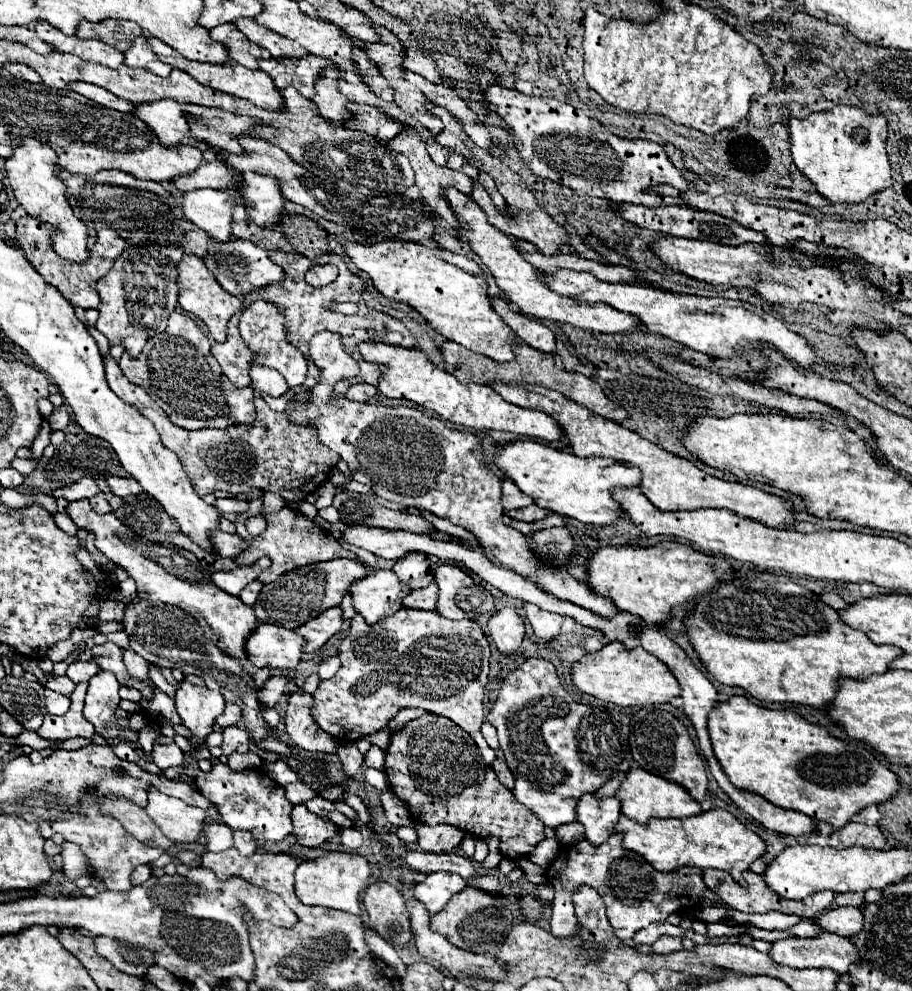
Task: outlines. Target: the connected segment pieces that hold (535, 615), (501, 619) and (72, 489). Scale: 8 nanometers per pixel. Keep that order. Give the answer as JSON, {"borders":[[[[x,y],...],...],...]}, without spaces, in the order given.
{"borders":[[[[525,602],[523,608],[525,608],[525,612],[527,612],[527,620],[529,620],[531,628],[535,630],[535,636],[537,636],[537,638],[551,640],[551,638],[555,638],[555,636],[559,634],[565,616],[543,612],[539,606],[533,606],[531,602]]],[[[503,608],[497,614],[493,614],[489,618],[487,628],[493,644],[505,654],[515,652],[525,636],[525,622],[515,608]]],[[[83,476],[79,482],[67,486],[67,488],[59,488],[59,490],[53,490],[51,496],[55,498],[67,498],[69,502],[73,500],[81,500],[81,498],[93,498],[95,494],[99,494],[99,486],[95,484],[95,478],[91,476]]]]}

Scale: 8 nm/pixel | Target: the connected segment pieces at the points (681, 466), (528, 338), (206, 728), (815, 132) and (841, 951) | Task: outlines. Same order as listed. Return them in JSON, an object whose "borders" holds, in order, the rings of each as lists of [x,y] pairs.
{"borders":[[[[495,382],[493,388],[511,404],[517,404],[521,408],[541,410],[553,416],[565,430],[565,436],[569,438],[569,444],[575,456],[581,456],[581,458],[605,456],[605,458],[625,460],[637,466],[643,472],[641,492],[659,510],[681,512],[681,510],[699,510],[699,508],[727,508],[745,518],[761,520],[763,524],[773,528],[791,528],[795,524],[795,510],[793,506],[789,506],[785,498],[749,484],[715,478],[699,470],[693,462],[677,454],[669,454],[669,450],[661,450],[661,446],[641,438],[637,432],[627,430],[621,424],[615,424],[607,418],[601,418],[599,414],[591,414],[589,408],[565,398],[563,394],[557,394],[555,390],[549,390],[545,386],[535,386],[535,384],[503,384],[503,382]]],[[[493,298],[491,304],[497,310],[497,314],[505,320],[505,324],[509,324],[523,342],[541,352],[551,352],[551,354],[555,352],[555,334],[547,326],[531,320],[525,314],[513,312],[505,298]]],[[[187,674],[177,684],[175,704],[183,724],[191,730],[191,738],[189,738],[191,744],[199,746],[201,742],[205,742],[207,734],[213,730],[215,718],[223,714],[225,700],[221,694],[211,692],[205,686],[203,678]]],[[[833,106],[827,112],[813,112],[807,118],[789,118],[789,142],[795,166],[817,186],[817,192],[831,202],[863,202],[867,196],[893,186],[891,166],[885,152],[887,120],[883,114],[865,114],[855,106]]],[[[823,932],[815,938],[785,938],[773,944],[769,950],[777,964],[789,968],[831,968],[839,974],[847,974],[849,964],[857,960],[857,948],[845,936]]]]}

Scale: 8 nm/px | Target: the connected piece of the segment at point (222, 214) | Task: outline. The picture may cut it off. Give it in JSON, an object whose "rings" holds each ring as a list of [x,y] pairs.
{"rings":[[[199,188],[183,196],[183,214],[193,224],[203,228],[211,238],[229,242],[233,238],[233,208],[237,200],[227,190]]]}

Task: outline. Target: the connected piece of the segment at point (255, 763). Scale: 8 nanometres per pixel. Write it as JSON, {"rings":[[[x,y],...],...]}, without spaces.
{"rings":[[[233,752],[229,756],[229,762],[231,770],[247,770],[247,768],[259,768],[261,766],[261,758],[255,754],[255,752],[245,752],[245,754],[237,754]]]}

